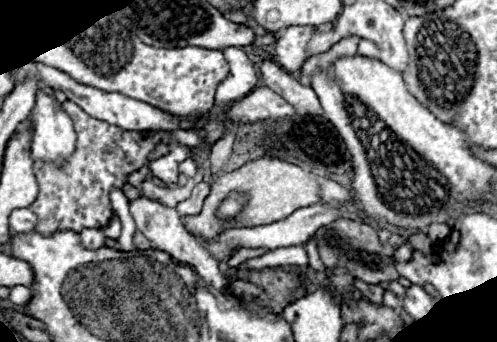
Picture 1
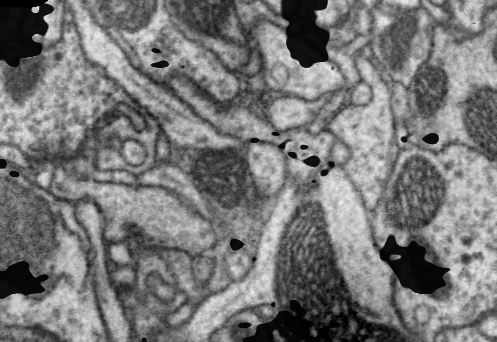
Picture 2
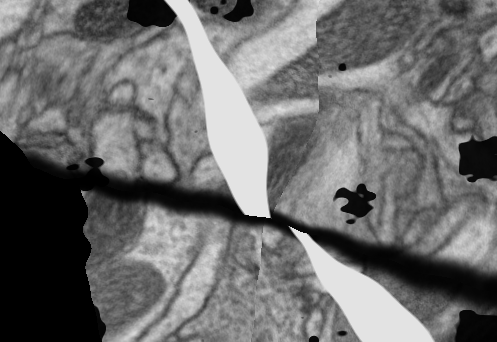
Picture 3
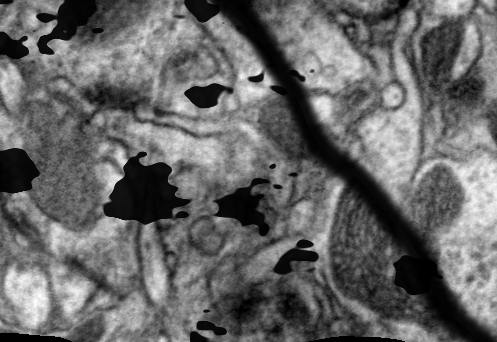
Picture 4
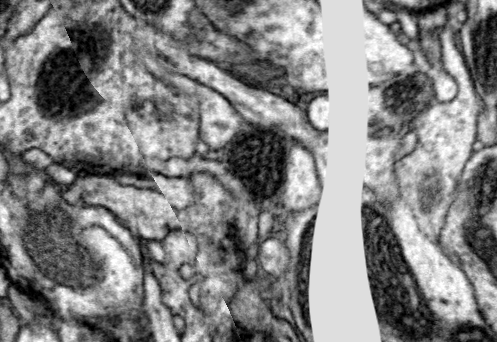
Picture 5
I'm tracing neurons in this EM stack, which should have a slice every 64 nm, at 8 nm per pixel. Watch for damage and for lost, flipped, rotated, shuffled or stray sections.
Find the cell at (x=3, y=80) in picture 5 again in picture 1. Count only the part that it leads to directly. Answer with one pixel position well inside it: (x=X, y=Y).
(x=22, y=220)

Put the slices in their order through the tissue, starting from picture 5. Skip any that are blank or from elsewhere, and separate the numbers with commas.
5, 4, 2, 3, 1

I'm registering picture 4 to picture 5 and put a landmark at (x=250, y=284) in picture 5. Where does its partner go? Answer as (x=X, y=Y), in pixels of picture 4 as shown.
(x=275, y=245)

